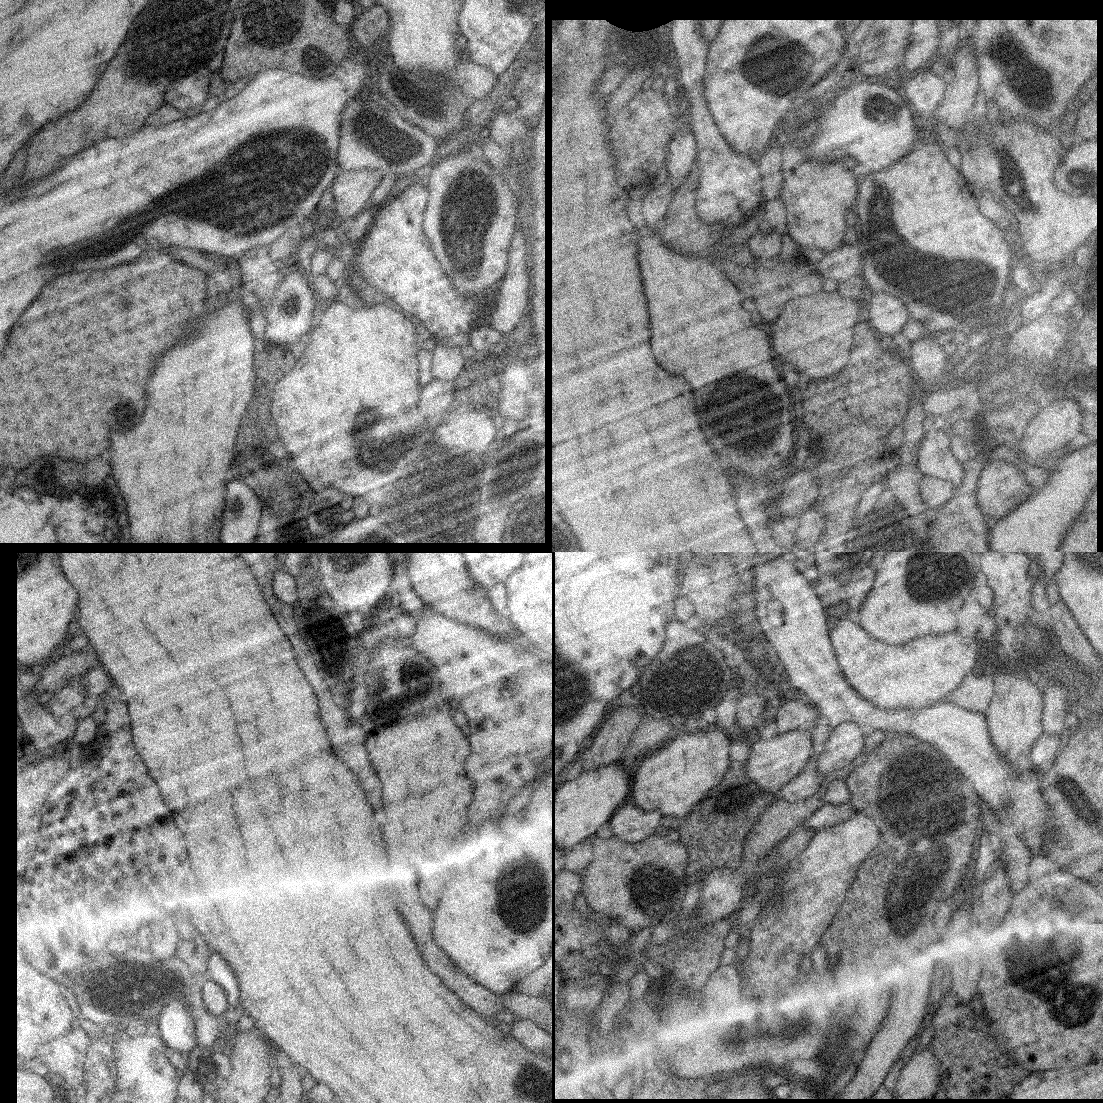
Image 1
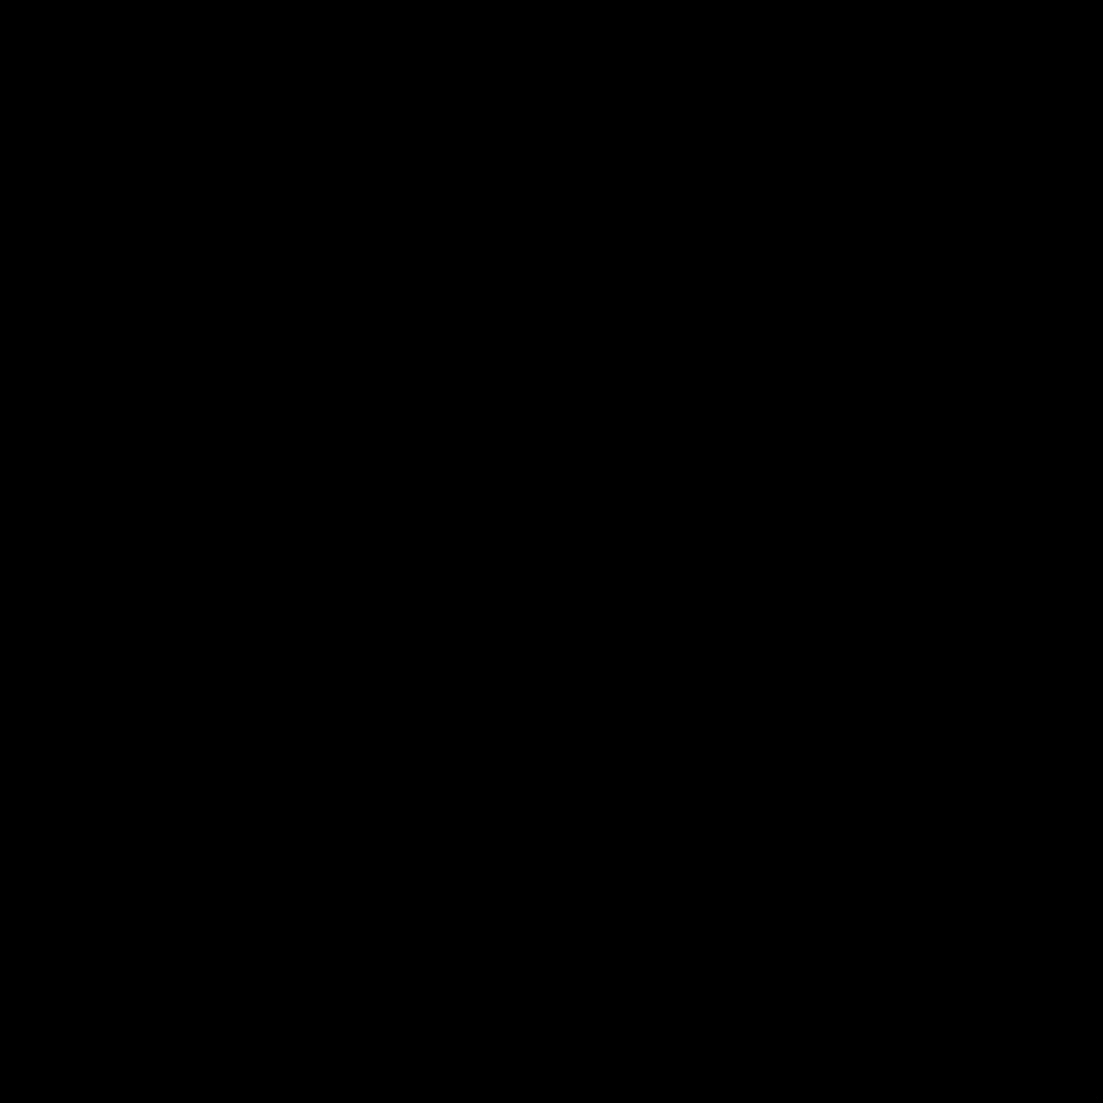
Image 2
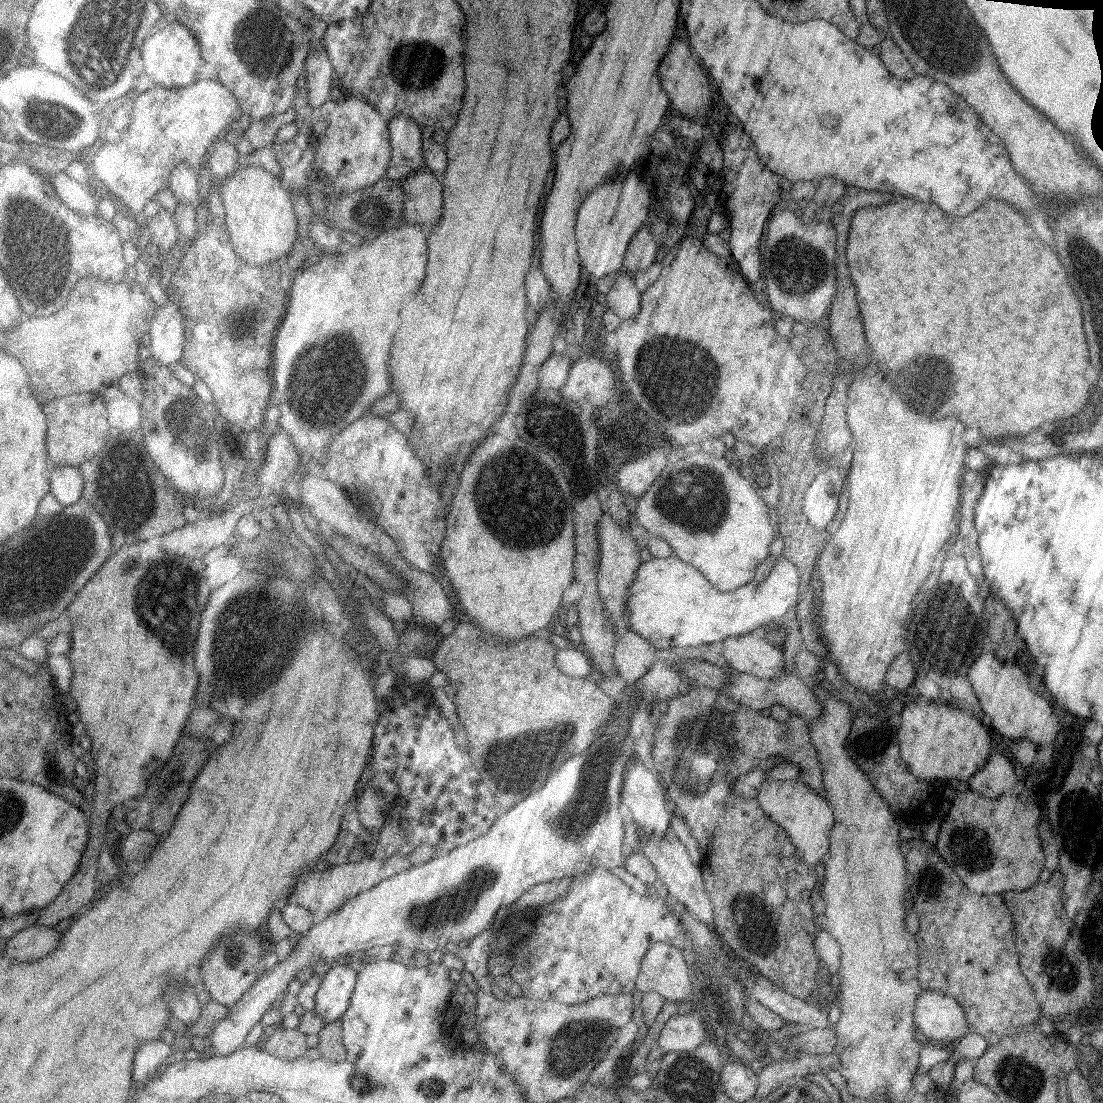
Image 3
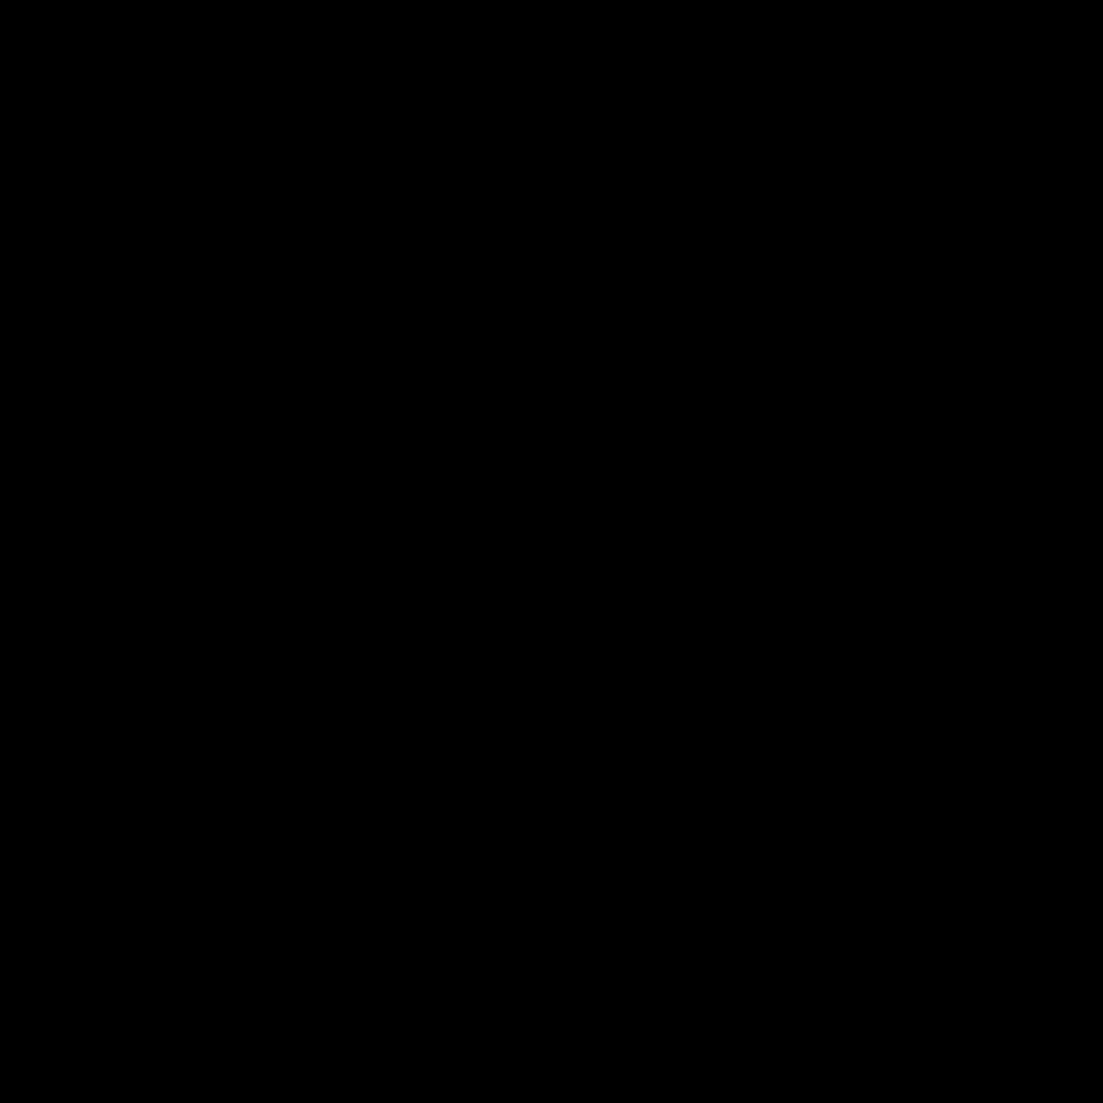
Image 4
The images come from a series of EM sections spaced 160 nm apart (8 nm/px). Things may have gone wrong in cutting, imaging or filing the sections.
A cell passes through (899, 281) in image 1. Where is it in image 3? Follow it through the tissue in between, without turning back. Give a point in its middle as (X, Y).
(168, 125)

